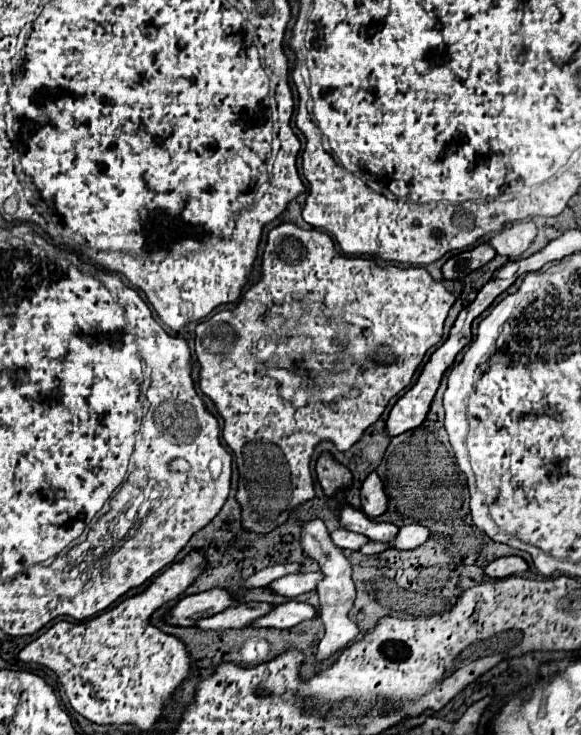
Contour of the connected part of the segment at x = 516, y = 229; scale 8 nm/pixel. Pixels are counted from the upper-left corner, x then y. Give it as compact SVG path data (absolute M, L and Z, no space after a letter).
M517 222L511 228L495 234L489 244L501 254L501 256L511 256L517 258L521 256L533 238L537 236L537 226L533 222Z

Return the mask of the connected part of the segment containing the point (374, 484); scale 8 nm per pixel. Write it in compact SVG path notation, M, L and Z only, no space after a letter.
M371 472L363 482L361 500L363 500L363 512L369 518L377 518L387 512L387 494L383 480L377 476L377 472Z

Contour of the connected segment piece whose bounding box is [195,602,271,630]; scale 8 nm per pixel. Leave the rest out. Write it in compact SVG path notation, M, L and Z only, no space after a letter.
M249 602L249 604L239 604L233 608L227 608L215 616L199 618L195 622L195 628L199 630L225 630L225 628L245 628L249 622L253 622L257 616L263 616L269 612L271 604L263 602Z

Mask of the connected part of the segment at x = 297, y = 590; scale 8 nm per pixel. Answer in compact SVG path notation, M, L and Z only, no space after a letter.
M297 572L287 574L285 578L279 578L269 584L269 590L273 594L285 596L285 598L297 598L299 594L311 592L317 586L317 580L321 580L321 572Z

